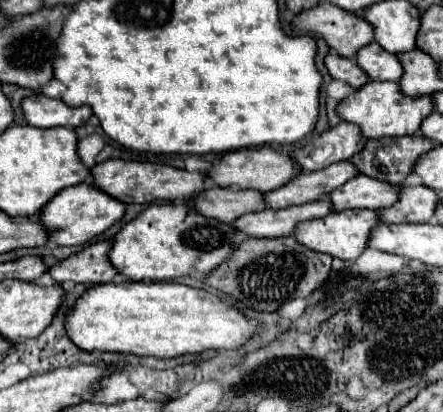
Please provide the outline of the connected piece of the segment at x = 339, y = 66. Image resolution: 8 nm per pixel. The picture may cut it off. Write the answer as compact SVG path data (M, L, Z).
M331 51L327 57L325 57L325 65L331 73L333 79L341 79L353 87L363 87L367 85L371 79L363 73L363 69L359 69L359 65L353 61L353 59L345 59L341 55L337 55L335 51Z

